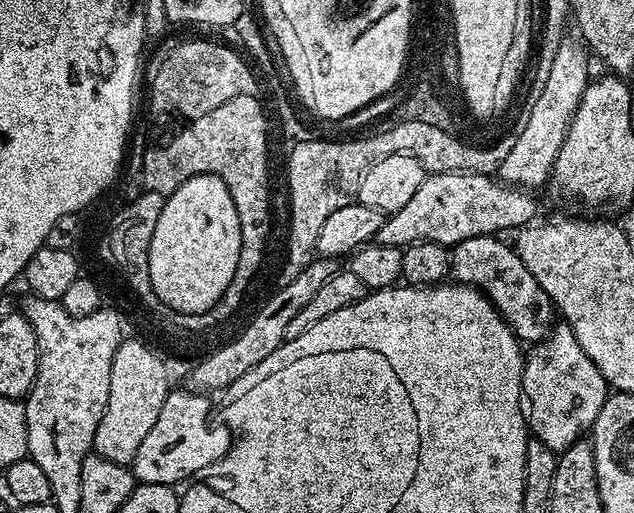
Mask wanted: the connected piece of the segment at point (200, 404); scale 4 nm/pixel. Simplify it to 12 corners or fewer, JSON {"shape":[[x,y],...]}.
{"shape":[[171,389],[132,463],[139,483],[185,483],[231,453],[209,397]]}

